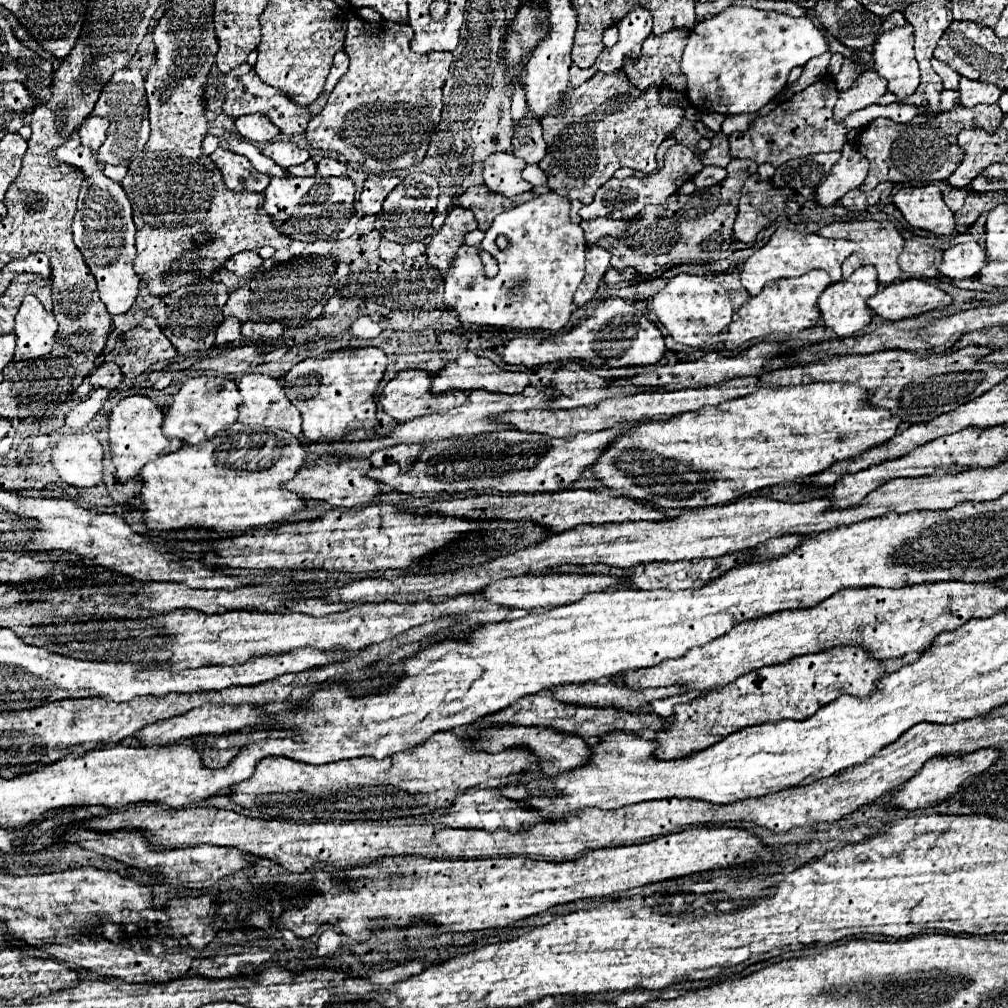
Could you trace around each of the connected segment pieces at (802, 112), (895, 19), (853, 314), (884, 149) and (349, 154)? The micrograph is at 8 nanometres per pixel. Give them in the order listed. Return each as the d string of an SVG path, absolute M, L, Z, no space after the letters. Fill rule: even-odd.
M832 77L820 79L804 91L792 95L792 99L780 103L766 117L758 117L746 131L730 135L730 155L740 159L752 159L756 163L772 163L780 167L790 159L820 151L840 151L844 145L846 127L832 119L832 109L838 101L838 89Z
M900 11L888 15L888 17L884 19L884 23L882 23L882 27L884 27L886 31L890 31L890 29L894 29L894 27L902 27L902 25L906 25L906 19L904 19L904 15L902 15Z
M864 265L856 269L848 279L828 285L818 297L818 307L826 327L830 327L838 337L850 337L856 331L862 331L872 321L872 311L866 299L872 297L876 291L878 291L878 281L876 281L876 269L872 265Z
M958 105L952 111L944 111L938 115L918 115L908 123L896 123L884 117L874 119L860 131L856 141L856 149L860 151L860 155L870 161L868 177L864 179L860 189L872 191L882 181L892 181L904 187L946 181L964 157L956 143L956 135L962 127L966 127L966 121L976 121L976 127L992 133L1002 121L1002 111L998 105L976 105L972 109Z
M348 17L344 21L344 29L350 67L330 93L322 113L308 123L308 129L304 131L308 145L320 151L334 151L346 161L358 163L362 169L374 173L388 173L418 165L426 157L430 137L440 123L442 87L448 79L452 53L414 53L410 49L412 29L406 23L394 23L386 19L378 23L366 23L358 17Z

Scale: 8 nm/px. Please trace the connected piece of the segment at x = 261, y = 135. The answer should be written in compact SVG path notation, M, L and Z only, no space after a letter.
M254 113L254 115L242 115L242 117L236 117L234 119L234 125L238 129L238 133L248 139L248 141L254 141L254 143L262 143L262 141L272 141L280 131L270 125L270 121L260 115L260 113Z

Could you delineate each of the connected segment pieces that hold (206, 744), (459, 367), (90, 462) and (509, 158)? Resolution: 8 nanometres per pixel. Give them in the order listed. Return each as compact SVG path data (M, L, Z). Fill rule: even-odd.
M244 733L214 735L196 743L202 749L202 759L206 767L224 767L228 765L240 747L244 747Z
M466 351L456 361L448 363L442 371L438 371L434 375L432 389L434 389L434 393L446 393L446 391L456 391L456 389L460 389L460 391L484 389L484 391L492 391L492 393L516 395L516 393L522 393L526 385L530 385L530 373L528 371L504 371L496 363L492 363L490 359L484 359L484 357L474 355L472 351Z
M92 435L64 437L52 449L58 475L74 487L94 487L102 481L102 445Z
M494 153L484 161L484 183L506 197L530 191L532 185L522 179L526 163L514 153Z

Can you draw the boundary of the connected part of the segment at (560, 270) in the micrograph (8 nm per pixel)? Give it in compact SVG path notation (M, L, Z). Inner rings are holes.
M550 191L524 205L508 209L506 213L500 213L486 231L480 249L488 251L490 255L494 255L494 259L498 259L500 271L496 277L488 279L484 275L478 257L478 247L468 247L468 245L462 245L458 249L452 267L444 277L446 305L458 313L462 323L476 323L498 329L508 327L508 329L550 329L550 331L558 331L568 323L574 309L572 295L584 277L584 251L586 251L584 231L580 229L580 225L570 221L570 201ZM500 233L510 239L510 247L506 251L500 251L494 243L494 239Z

